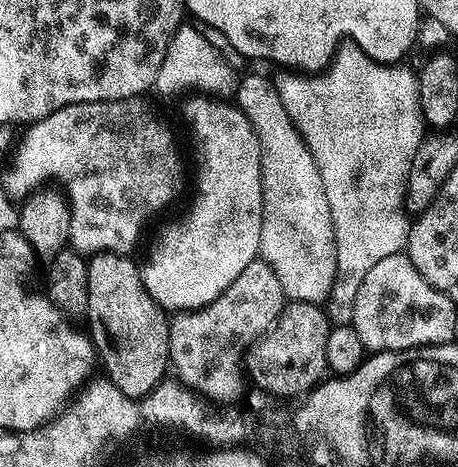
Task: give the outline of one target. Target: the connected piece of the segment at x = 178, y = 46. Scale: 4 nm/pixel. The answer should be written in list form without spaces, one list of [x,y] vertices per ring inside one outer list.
[[[182,24],[171,36],[171,44],[163,56],[163,64],[159,68],[155,86],[165,94],[173,94],[176,90],[200,92],[218,100],[229,100],[236,95],[239,74],[229,67],[229,62],[196,30],[196,25]]]

